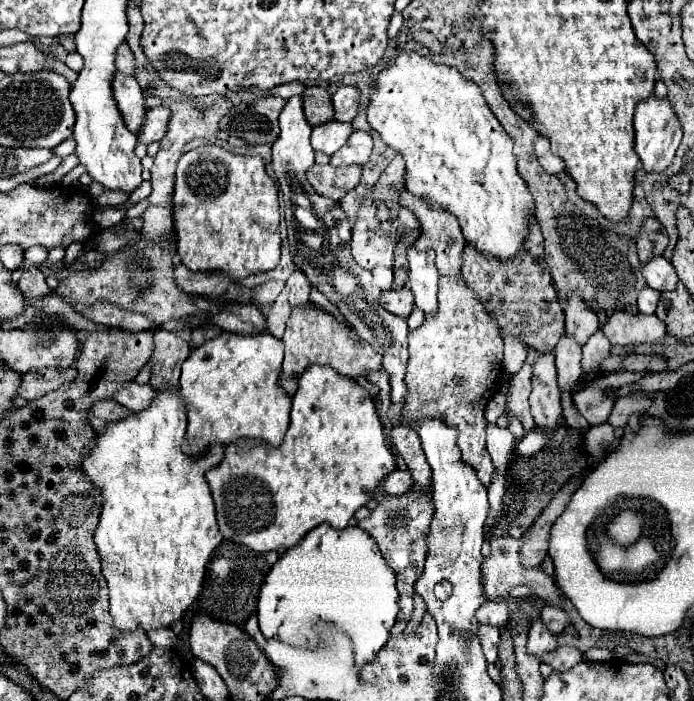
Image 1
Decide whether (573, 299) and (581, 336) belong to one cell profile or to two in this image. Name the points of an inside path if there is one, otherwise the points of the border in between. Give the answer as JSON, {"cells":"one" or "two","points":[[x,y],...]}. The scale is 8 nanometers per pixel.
{"cells":"one","points":[[581,335]]}

